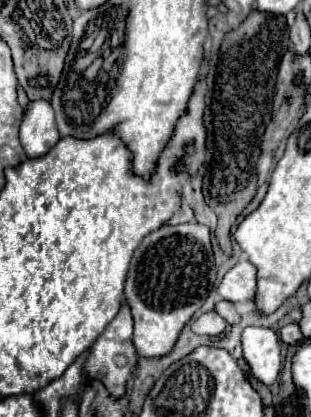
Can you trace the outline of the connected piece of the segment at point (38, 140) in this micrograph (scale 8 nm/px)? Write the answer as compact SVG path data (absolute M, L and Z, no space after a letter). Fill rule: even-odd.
M32 100L20 122L20 142L28 158L44 156L60 140L54 108L48 100Z

